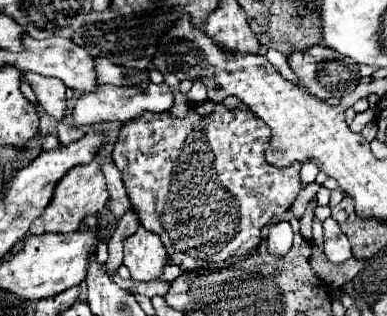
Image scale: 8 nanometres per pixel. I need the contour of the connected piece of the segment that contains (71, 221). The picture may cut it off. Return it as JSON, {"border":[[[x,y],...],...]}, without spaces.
{"border":[[[91,162],[87,166],[77,166],[73,170],[69,170],[61,182],[55,188],[55,196],[51,200],[51,204],[45,208],[43,212],[43,220],[45,220],[45,232],[73,232],[81,226],[83,218],[87,214],[99,214],[105,204],[109,200],[109,192],[107,192],[107,184],[105,184],[105,176],[101,172],[101,166],[97,162]]]}

